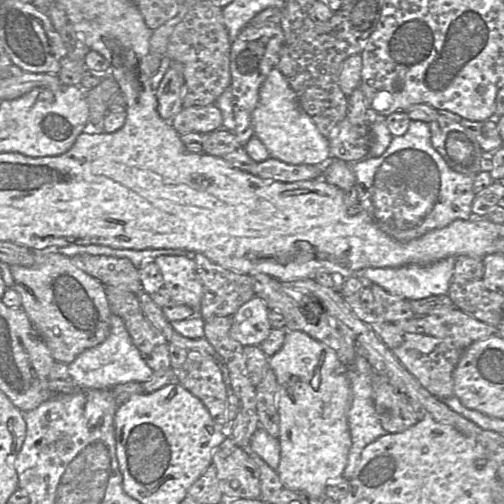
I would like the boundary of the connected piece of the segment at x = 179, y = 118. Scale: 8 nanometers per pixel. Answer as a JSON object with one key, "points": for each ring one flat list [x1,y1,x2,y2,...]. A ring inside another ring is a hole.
{"points":[[215,103,183,108,170,122,180,135,189,132,210,133,224,128,222,112]]}

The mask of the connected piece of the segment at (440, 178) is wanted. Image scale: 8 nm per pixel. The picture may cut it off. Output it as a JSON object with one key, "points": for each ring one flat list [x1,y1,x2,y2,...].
{"points":[[411,120,407,131,401,136,393,136,381,156,367,156,352,163,351,167,356,178,359,205,376,225,398,241,407,242,431,230,446,227,457,219,468,220,473,217,475,175,458,173,447,165,431,144,431,131,426,122]]}

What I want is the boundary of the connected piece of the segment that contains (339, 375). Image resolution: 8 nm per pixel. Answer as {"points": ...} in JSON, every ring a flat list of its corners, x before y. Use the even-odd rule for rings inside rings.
{"points":[[287,331,281,349,269,357,269,367,273,370,278,385,279,435,277,439,280,444,281,458,276,469,277,474,288,489,321,500,325,497,326,487,343,477,352,446,348,423,352,398,348,366,342,363,335,350,326,344,302,331],[325,403,329,404,331,409,330,415,326,417,323,415]]}

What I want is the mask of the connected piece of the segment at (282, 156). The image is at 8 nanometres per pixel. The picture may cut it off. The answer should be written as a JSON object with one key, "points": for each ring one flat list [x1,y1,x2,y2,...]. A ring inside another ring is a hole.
{"points":[[278,67,273,68,261,85,259,102,252,114,253,128,270,157,293,165,327,164,329,141,301,107,296,93]]}

